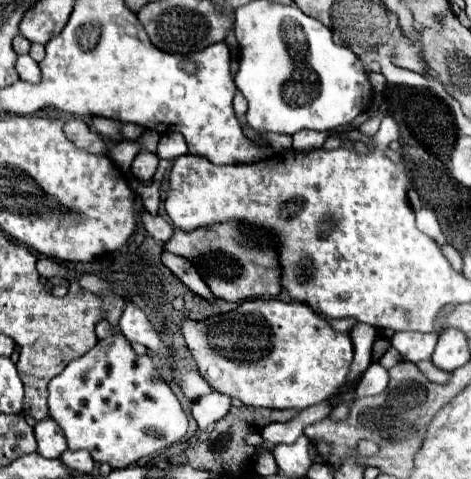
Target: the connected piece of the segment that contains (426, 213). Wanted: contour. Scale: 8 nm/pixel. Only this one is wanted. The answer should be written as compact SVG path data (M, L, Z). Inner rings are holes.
M422 207L415 213L416 226L425 232L427 236L431 236L439 246L445 244L445 234L440 227L435 211L432 208Z

